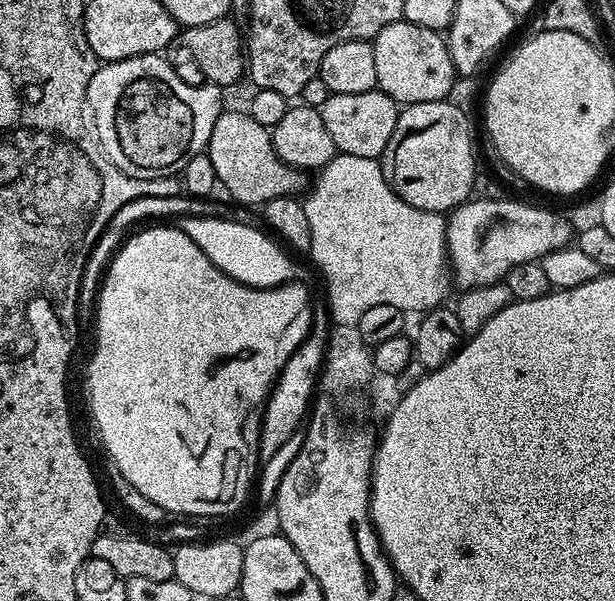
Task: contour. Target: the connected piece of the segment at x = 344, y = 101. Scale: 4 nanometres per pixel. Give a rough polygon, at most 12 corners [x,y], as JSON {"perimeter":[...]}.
{"perimeter":[[377,88],[320,107],[338,153],[378,159],[400,106]]}

